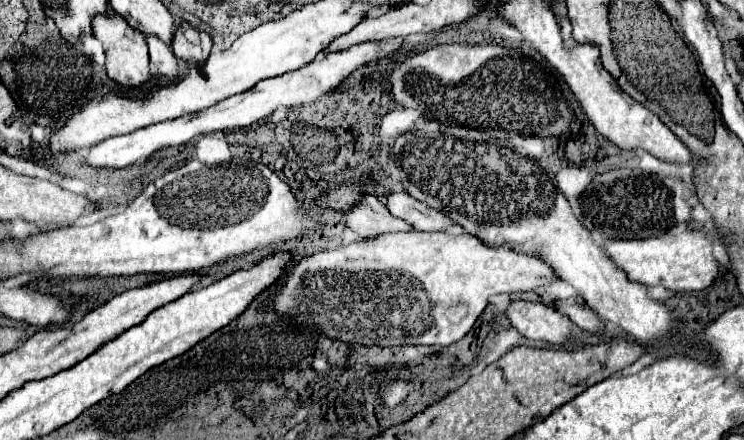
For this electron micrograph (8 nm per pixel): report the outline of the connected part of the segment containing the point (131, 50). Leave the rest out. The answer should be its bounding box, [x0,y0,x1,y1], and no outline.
[92,15,152,87]

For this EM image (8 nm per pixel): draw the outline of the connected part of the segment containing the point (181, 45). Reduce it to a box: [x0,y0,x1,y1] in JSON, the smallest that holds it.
[172,23,212,69]

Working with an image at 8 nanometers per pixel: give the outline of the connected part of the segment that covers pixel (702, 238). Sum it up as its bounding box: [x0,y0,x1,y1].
[602,231,720,291]

